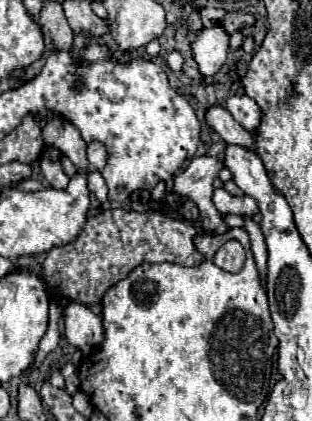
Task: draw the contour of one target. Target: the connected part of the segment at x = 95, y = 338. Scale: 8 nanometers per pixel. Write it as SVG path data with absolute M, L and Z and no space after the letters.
M70 301L64 309L64 321L66 321L64 335L70 345L82 351L94 351L102 343L104 339L102 321L86 305Z

